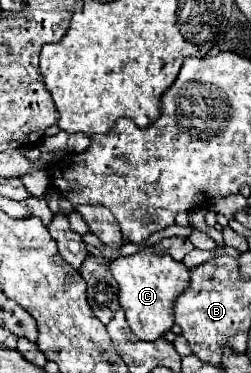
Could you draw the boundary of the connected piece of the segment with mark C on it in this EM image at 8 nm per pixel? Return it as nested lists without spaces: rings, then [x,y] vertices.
[[[145,248],[133,256],[121,256],[111,262],[113,278],[119,284],[119,302],[125,310],[127,322],[131,326],[131,332],[139,340],[153,342],[155,338],[161,338],[167,330],[171,330],[173,322],[173,304],[175,298],[181,294],[181,290],[187,288],[189,270],[183,262],[175,262],[173,258],[159,256],[151,248]]]

